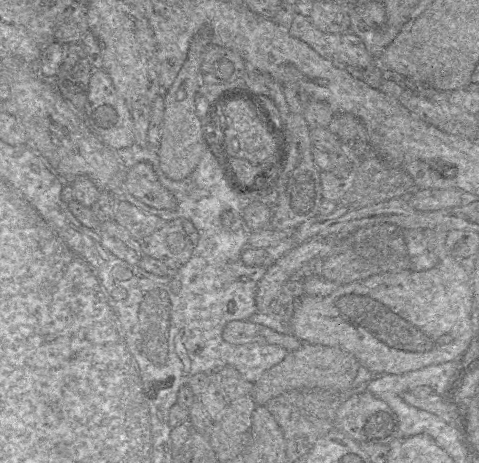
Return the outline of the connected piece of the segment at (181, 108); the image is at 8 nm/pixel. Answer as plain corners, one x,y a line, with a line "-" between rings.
210,26
203,27
194,35
186,61
173,84
164,93
164,117
157,155
160,169
166,177
174,181
181,181
190,176
208,147
204,139
203,121
196,114
195,96
203,84
200,68
203,55
211,41

